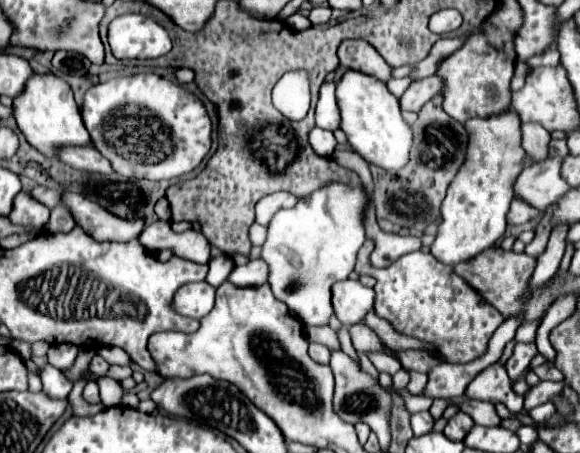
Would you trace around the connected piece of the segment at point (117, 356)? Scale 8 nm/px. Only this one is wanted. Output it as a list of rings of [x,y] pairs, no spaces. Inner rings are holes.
[[[100,346],[96,352],[98,352],[104,360],[108,360],[110,364],[130,364],[128,354],[126,354],[122,348],[118,348],[118,346]]]

